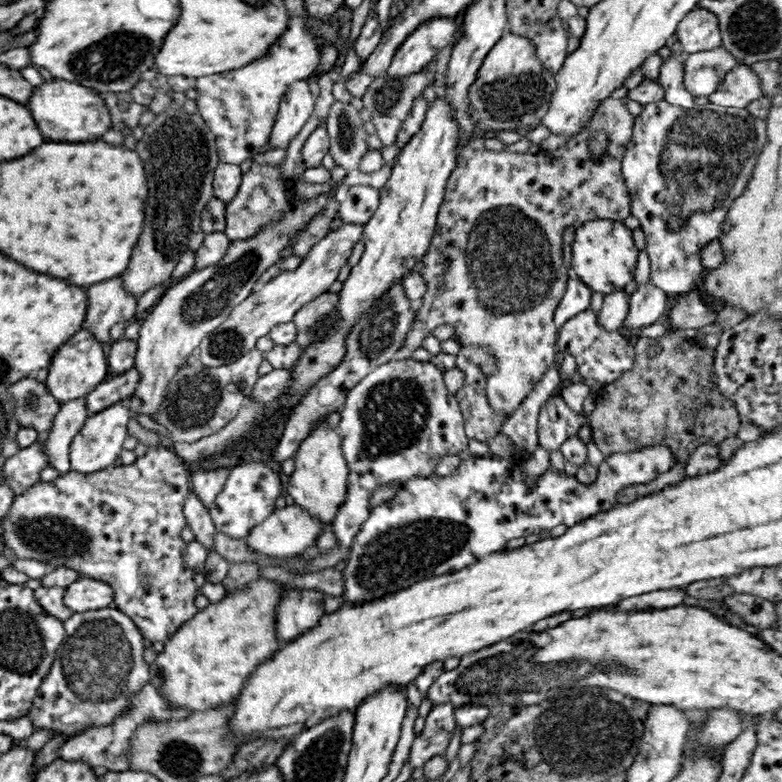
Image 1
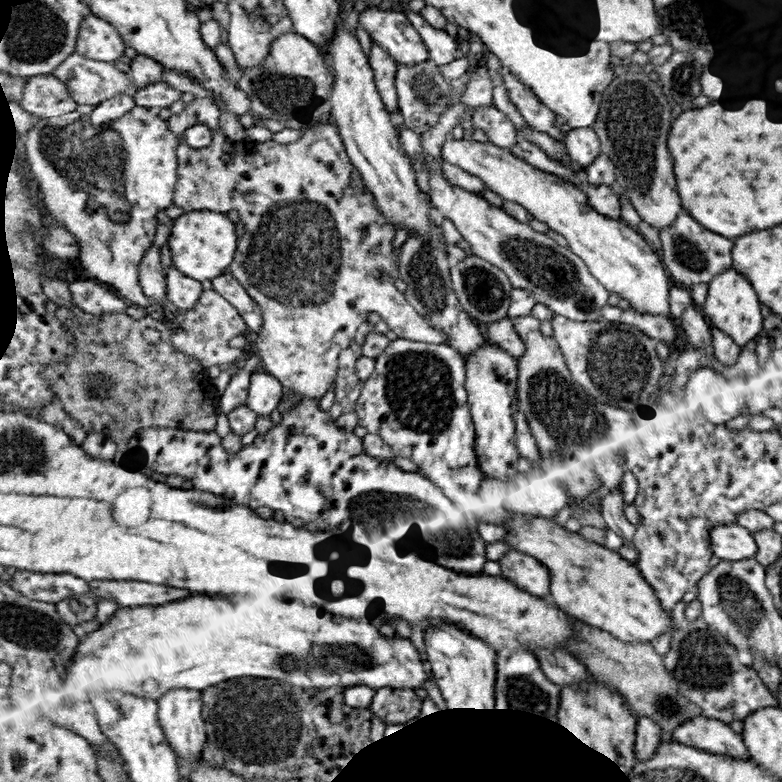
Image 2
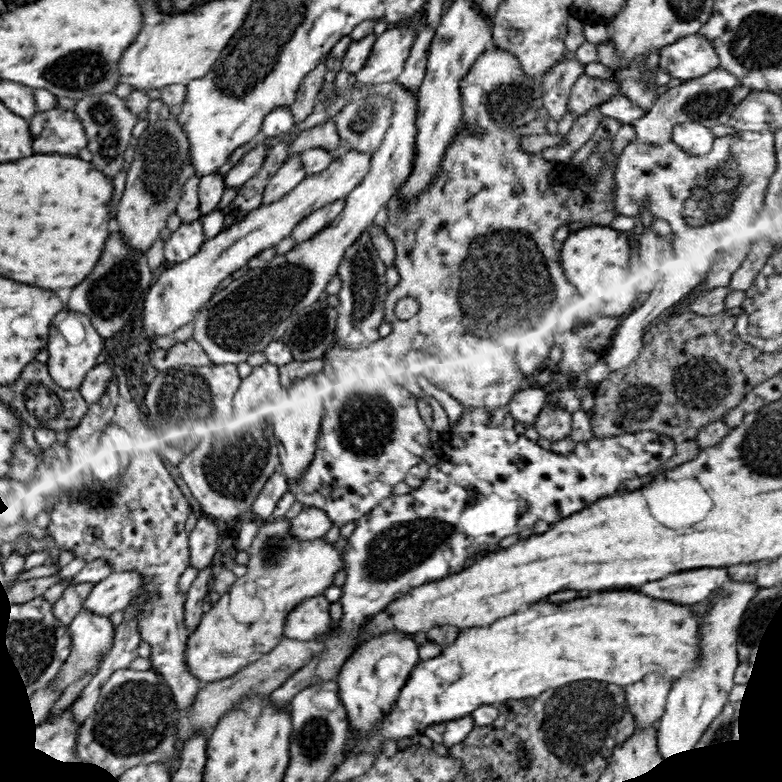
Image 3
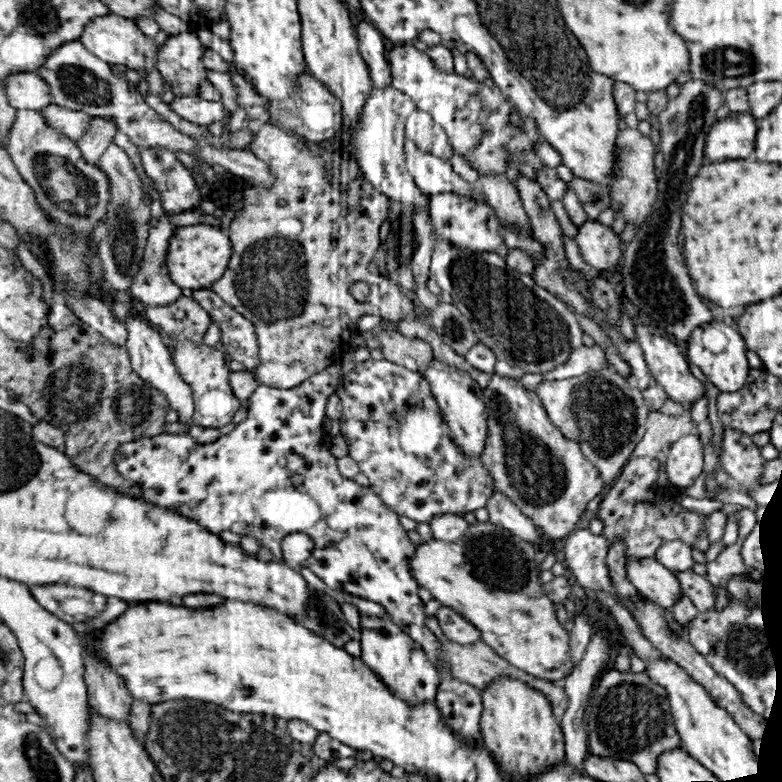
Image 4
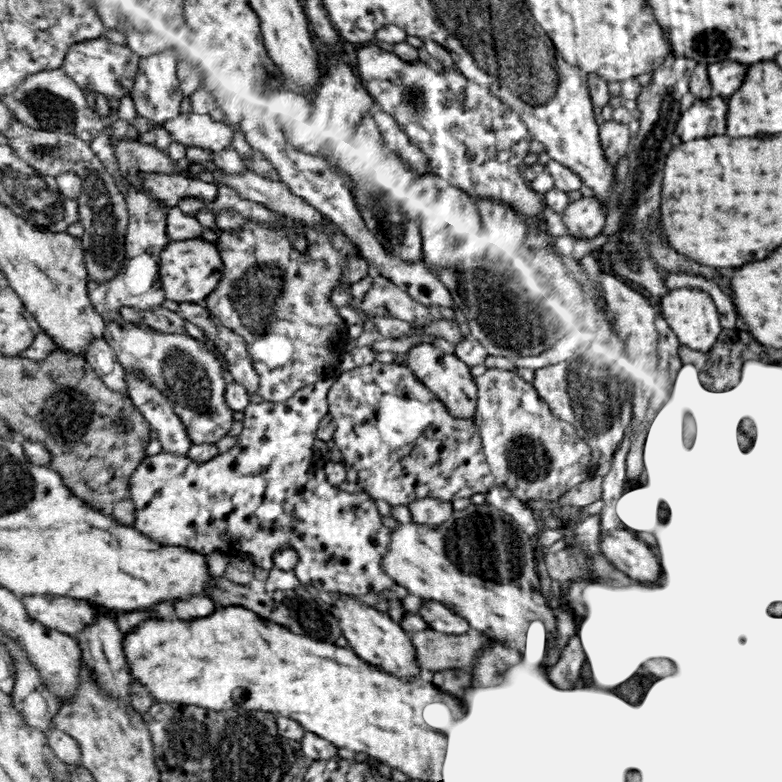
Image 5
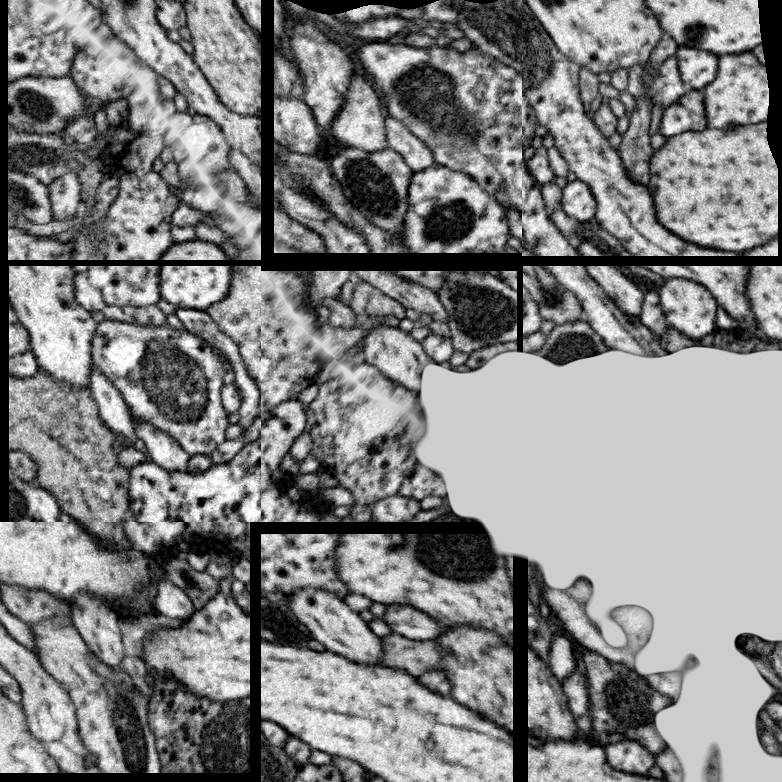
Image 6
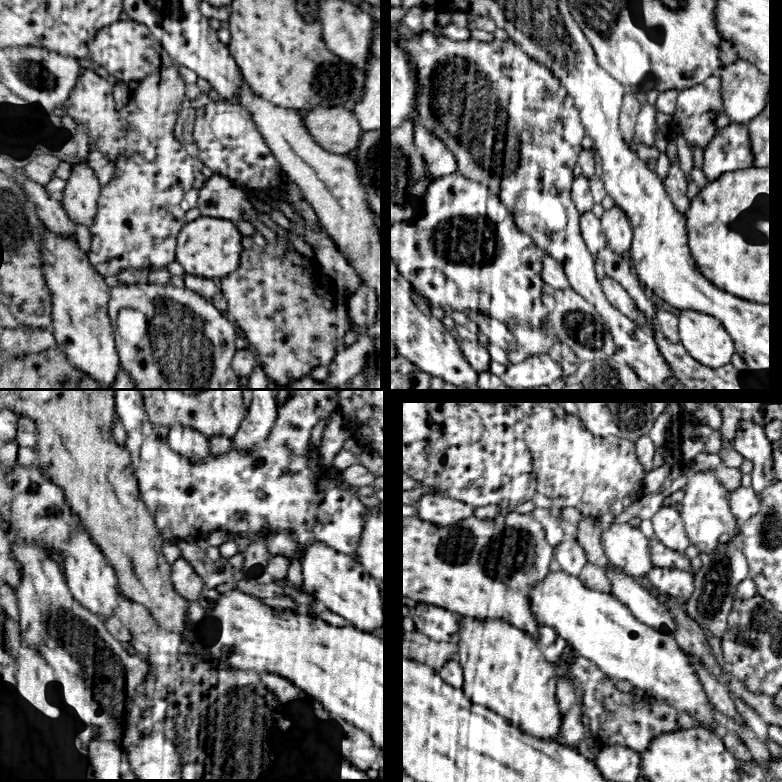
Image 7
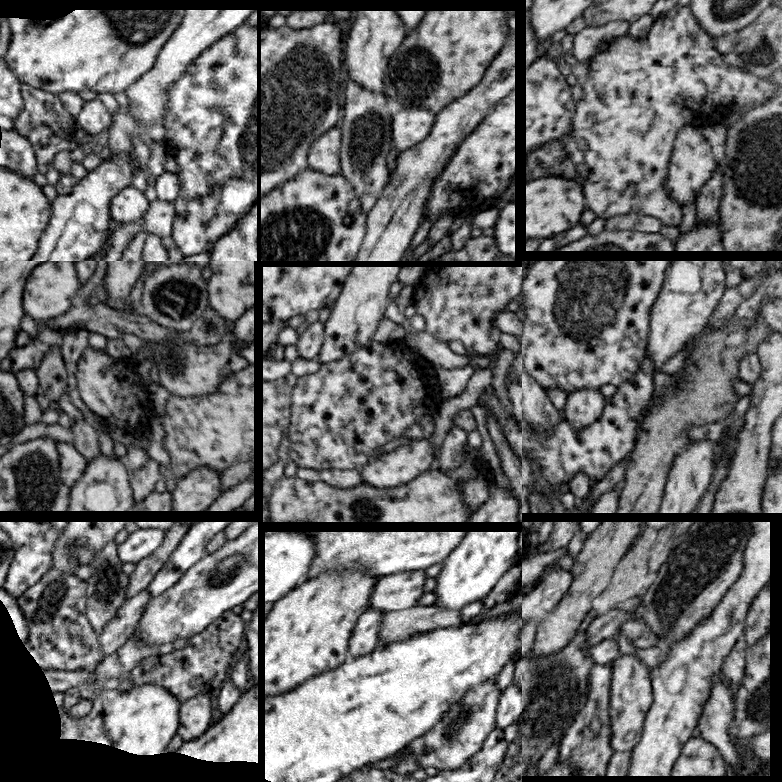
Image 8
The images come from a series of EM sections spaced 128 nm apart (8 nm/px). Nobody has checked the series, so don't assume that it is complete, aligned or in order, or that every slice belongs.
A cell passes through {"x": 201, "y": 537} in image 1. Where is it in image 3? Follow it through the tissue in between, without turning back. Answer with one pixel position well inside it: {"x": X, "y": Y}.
{"x": 197, "y": 591}

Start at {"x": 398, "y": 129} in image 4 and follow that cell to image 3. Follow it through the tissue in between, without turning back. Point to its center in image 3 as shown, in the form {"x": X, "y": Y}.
{"x": 250, "y": 312}

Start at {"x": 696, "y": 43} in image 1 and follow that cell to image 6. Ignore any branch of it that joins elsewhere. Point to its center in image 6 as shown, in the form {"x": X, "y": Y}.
{"x": 111, "y": 72}

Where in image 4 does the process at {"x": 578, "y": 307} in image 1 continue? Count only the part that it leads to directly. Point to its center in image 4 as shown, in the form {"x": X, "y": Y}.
{"x": 238, "y": 337}

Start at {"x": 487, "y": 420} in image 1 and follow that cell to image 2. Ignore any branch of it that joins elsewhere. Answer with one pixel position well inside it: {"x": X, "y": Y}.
{"x": 348, "y": 386}

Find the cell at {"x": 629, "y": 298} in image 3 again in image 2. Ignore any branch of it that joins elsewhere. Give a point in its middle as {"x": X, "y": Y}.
{"x": 184, "y": 292}

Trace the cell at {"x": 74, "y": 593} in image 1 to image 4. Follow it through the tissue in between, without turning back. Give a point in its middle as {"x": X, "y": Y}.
{"x": 655, "y": 581}

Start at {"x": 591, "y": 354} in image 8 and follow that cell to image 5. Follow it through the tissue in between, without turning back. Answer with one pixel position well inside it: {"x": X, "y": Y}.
{"x": 191, "y": 374}

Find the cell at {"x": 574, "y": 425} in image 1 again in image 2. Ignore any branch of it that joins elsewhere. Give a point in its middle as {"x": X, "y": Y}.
{"x": 266, "y": 392}

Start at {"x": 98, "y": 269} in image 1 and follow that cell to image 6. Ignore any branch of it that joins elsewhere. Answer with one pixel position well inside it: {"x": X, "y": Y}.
{"x": 722, "y": 190}

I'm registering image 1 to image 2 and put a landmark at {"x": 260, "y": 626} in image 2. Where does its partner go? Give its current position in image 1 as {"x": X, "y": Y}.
{"x": 572, "y": 642}

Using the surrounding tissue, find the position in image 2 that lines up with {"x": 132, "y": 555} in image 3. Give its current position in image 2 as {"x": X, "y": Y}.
{"x": 698, "y": 498}

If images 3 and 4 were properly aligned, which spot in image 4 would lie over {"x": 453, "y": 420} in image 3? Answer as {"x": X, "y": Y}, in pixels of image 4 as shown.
{"x": 306, "y": 405}

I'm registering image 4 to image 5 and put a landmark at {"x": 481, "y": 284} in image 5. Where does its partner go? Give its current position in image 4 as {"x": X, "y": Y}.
{"x": 487, "y": 288}

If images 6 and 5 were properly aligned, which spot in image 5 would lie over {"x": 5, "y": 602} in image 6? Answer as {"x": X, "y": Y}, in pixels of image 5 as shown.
{"x": 10, "y": 593}

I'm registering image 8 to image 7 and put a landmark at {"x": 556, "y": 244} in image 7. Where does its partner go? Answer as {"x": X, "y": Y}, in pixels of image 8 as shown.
{"x": 208, "y": 230}

